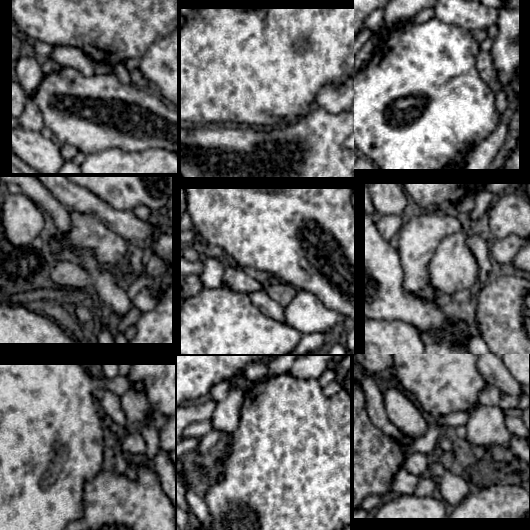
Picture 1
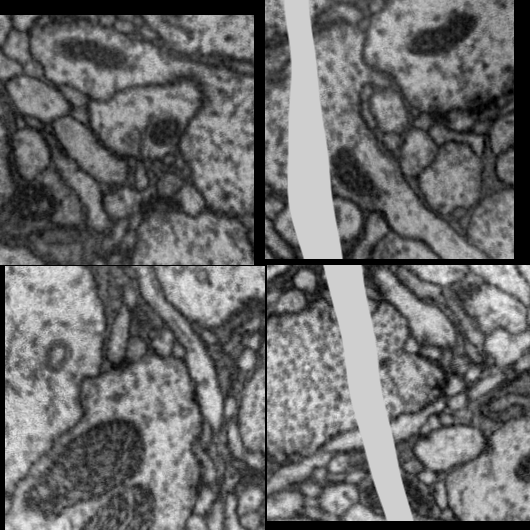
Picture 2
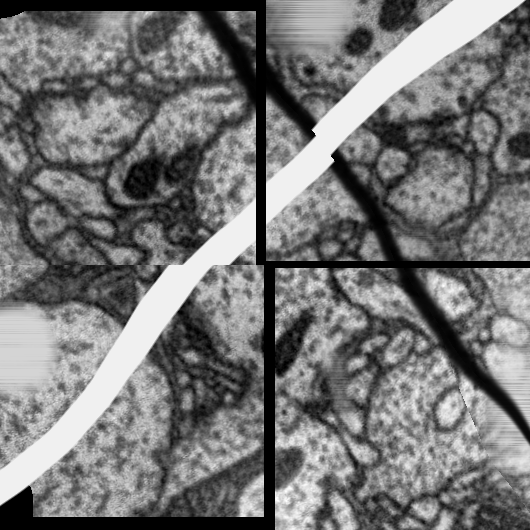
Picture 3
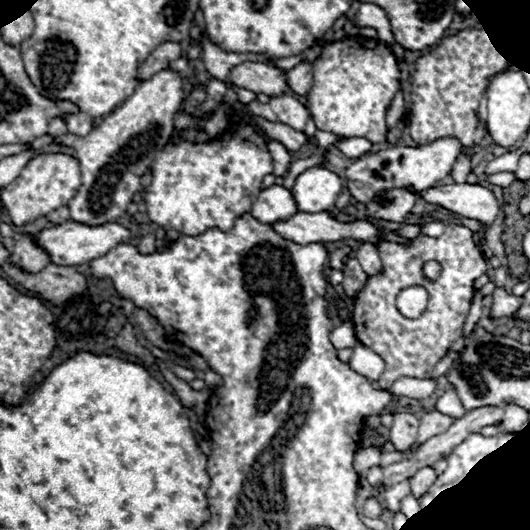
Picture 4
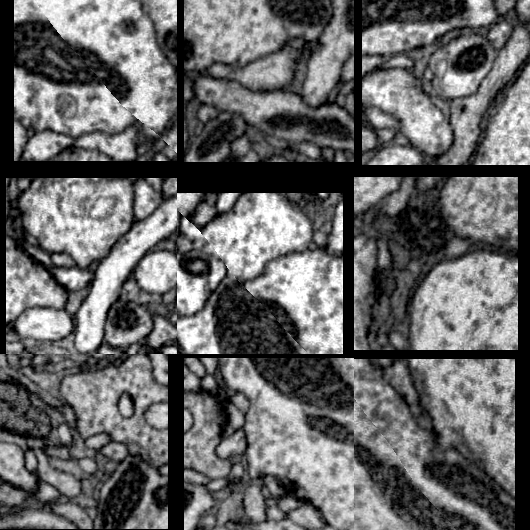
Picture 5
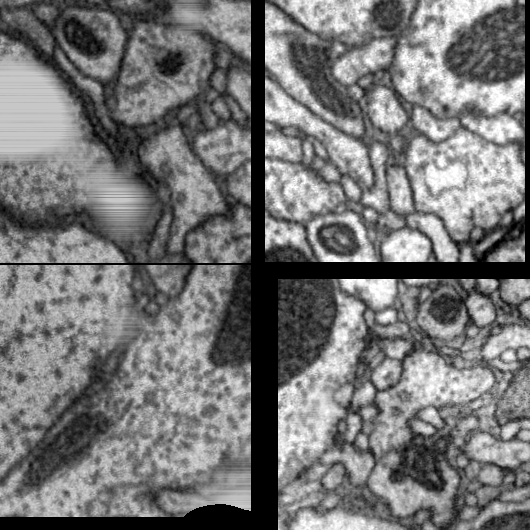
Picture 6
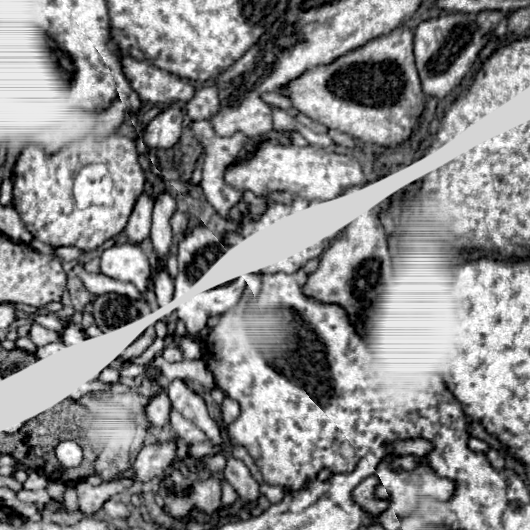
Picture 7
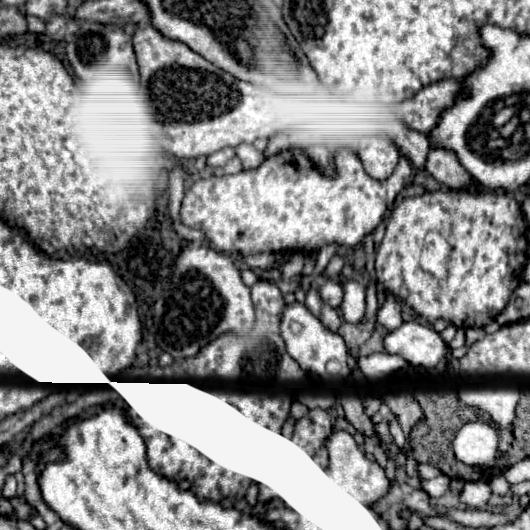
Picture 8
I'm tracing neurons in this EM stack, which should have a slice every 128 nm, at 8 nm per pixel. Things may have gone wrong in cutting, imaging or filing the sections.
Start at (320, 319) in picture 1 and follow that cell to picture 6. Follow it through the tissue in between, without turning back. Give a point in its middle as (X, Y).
(403, 250)

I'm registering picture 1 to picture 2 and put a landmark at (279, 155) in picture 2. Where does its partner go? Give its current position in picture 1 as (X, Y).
(298, 247)

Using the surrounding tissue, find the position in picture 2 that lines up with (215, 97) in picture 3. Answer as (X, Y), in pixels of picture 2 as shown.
(225, 80)

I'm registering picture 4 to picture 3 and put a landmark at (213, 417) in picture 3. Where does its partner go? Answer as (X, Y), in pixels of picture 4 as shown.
(228, 407)

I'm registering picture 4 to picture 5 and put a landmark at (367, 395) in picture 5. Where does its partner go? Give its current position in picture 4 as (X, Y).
(226, 399)

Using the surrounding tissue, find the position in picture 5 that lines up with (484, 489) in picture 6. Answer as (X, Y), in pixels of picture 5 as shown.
(81, 499)

